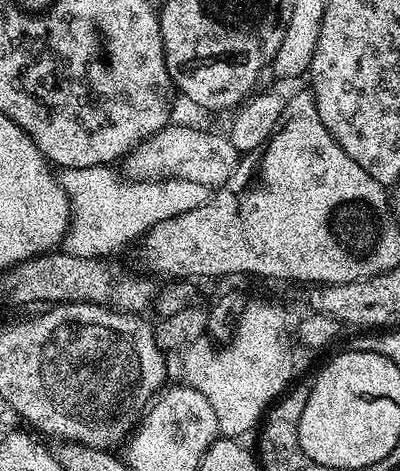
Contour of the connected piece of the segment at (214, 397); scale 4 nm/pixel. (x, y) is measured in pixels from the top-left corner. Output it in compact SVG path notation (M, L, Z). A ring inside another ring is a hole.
M304 295L299 301L286 307L282 305L276 307L272 303L264 303L261 307L253 305L246 306L241 312L241 329L244 327L242 333L237 332L229 342L219 348L220 351L214 351L215 346L211 342L199 340L191 343L181 354L183 384L205 395L210 407L214 408L215 418L218 419L219 434L228 439L240 439L243 438L242 435L250 432L259 419L261 422L270 407L268 405L289 385L294 375L294 355L289 345L292 343L291 331L315 312L307 296Z

